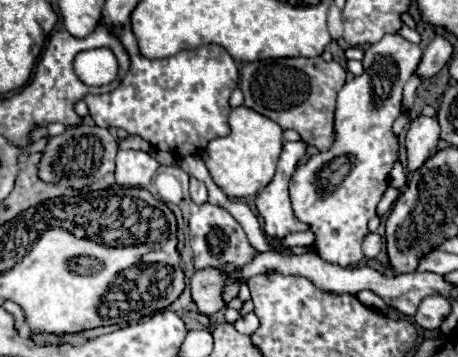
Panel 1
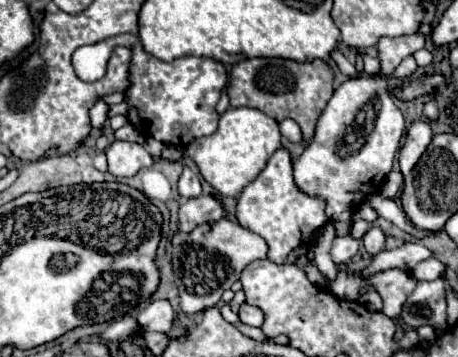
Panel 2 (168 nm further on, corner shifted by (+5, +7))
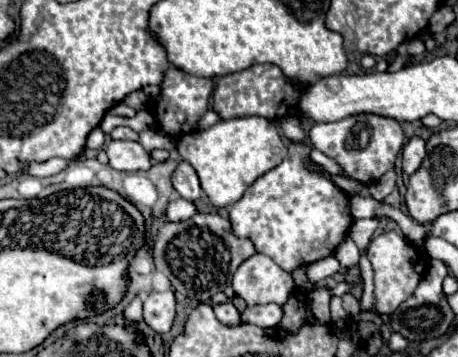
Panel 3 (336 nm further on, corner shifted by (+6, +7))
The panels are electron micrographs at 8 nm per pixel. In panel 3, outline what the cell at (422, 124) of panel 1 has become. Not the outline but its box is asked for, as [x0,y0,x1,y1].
[402,135,426,175]

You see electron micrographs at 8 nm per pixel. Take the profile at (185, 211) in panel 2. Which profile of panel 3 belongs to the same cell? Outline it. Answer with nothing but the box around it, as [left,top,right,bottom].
[166,197,198,221]

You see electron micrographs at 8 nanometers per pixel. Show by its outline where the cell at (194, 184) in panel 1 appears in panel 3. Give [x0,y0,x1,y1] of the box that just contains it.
[172,161,202,201]

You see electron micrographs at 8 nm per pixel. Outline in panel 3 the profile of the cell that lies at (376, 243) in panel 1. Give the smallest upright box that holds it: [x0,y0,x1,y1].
[368,231,428,313]

